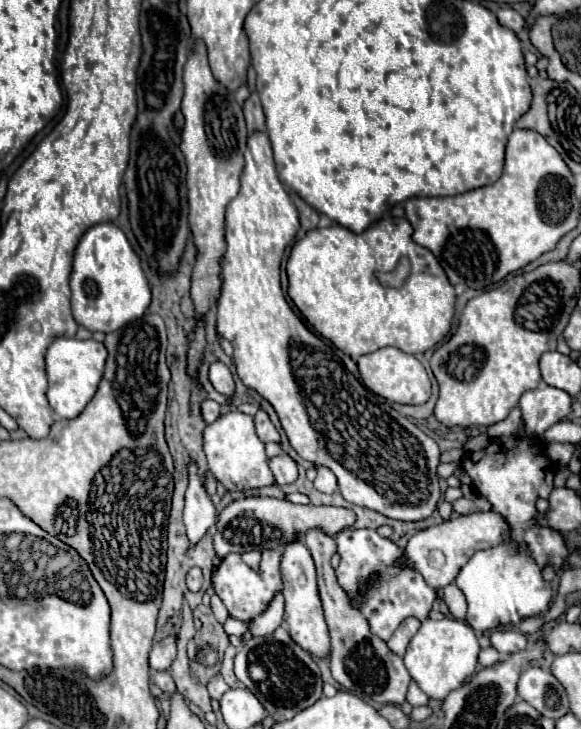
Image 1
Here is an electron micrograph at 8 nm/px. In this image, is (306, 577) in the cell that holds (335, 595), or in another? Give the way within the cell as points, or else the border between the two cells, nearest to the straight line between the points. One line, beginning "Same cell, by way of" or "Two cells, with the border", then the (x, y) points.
Two cells, with the border (303, 538), (303, 542), (310, 550), (310, 555), (312, 555), (315, 563), (318, 591), (331, 639), (329, 656)

